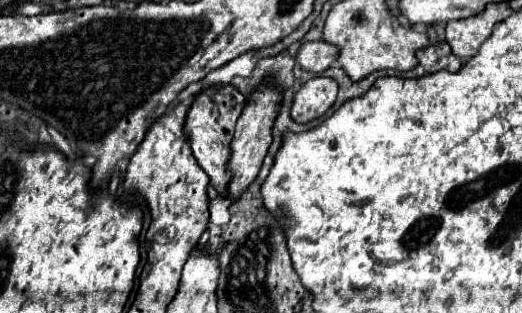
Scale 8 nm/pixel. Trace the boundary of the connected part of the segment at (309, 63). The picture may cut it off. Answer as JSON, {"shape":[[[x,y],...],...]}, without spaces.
{"shape":[[[307,41],[299,47],[295,61],[301,65],[301,69],[311,73],[323,73],[329,65],[333,65],[337,59],[337,47],[329,45],[325,41]]]}

